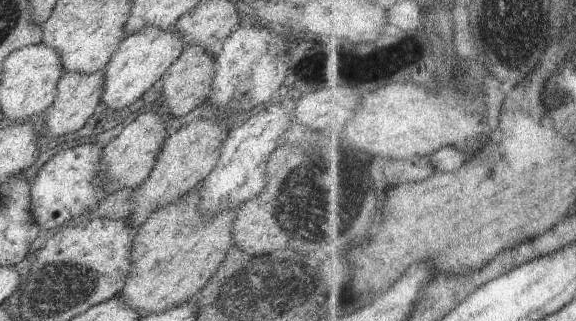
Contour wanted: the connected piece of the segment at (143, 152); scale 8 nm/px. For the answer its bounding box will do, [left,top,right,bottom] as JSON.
[98,105,169,194]

